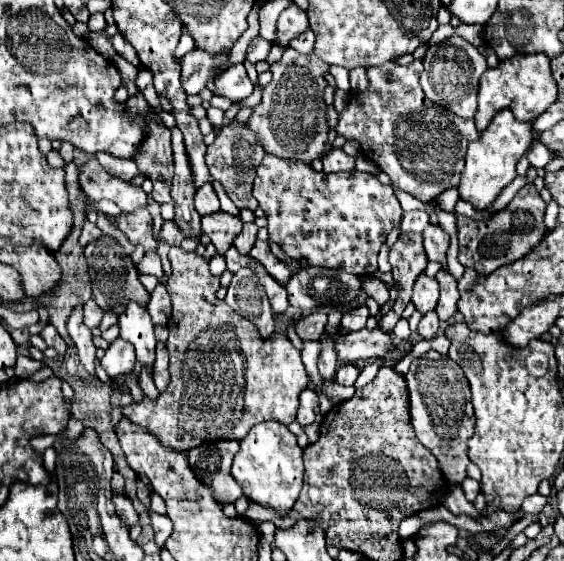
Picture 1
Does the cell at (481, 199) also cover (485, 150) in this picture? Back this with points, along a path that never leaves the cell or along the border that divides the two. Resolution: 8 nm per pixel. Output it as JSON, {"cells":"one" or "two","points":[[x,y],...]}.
{"cells":"one","points":[[484,174]]}

